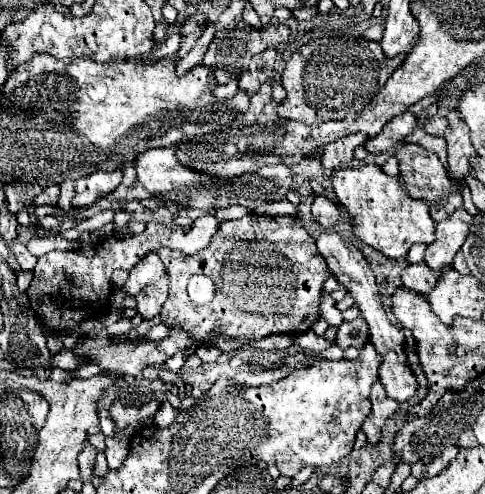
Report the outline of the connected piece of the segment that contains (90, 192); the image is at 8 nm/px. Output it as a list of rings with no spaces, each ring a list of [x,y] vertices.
[[[98,171],[92,173],[88,177],[82,177],[74,183],[76,193],[72,197],[72,207],[80,209],[86,205],[92,205],[98,197],[104,197],[108,193],[112,193],[122,181],[122,171]]]

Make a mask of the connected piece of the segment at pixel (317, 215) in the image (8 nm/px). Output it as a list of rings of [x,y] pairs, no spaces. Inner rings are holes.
[[[318,195],[318,197],[314,199],[314,203],[312,203],[312,219],[318,221],[324,229],[336,225],[338,219],[344,217],[340,211],[342,211],[340,205],[328,201],[328,199],[322,197],[322,195]]]

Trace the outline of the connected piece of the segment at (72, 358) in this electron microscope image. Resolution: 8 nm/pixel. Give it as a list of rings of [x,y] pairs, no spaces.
[[[64,349],[54,356],[49,369],[60,368],[64,371],[73,371],[84,364],[85,361],[75,356],[71,350]]]

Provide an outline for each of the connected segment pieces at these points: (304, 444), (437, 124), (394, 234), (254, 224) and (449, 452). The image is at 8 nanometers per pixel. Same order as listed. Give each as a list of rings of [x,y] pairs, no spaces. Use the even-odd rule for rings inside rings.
[[[366,343],[360,349],[360,355],[352,361],[318,360],[308,368],[294,370],[286,378],[256,387],[258,393],[240,393],[248,403],[252,403],[252,411],[260,411],[264,419],[260,419],[260,427],[264,427],[264,437],[268,443],[260,443],[260,447],[252,447],[252,459],[260,459],[264,465],[276,465],[284,477],[294,477],[302,467],[326,467],[338,463],[346,457],[354,447],[354,433],[360,429],[362,421],[370,413],[370,387],[378,377],[380,355]]]
[[[432,115],[424,121],[424,131],[434,137],[442,137],[446,127],[448,127],[448,121],[446,121],[446,117],[440,117],[440,115]]]
[[[378,165],[338,169],[332,185],[338,203],[348,215],[354,237],[374,247],[388,259],[404,259],[414,243],[430,245],[434,241],[434,221],[430,219],[428,205],[410,199],[404,187],[398,183],[398,177],[386,175]]]
[[[246,215],[236,221],[220,223],[210,245],[196,255],[182,255],[180,251],[160,249],[170,287],[168,299],[162,309],[162,317],[144,320],[135,326],[122,318],[106,328],[114,342],[129,332],[135,333],[136,342],[147,342],[147,330],[152,325],[164,323],[168,327],[182,327],[192,335],[196,343],[208,343],[210,333],[226,337],[262,339],[274,333],[300,335],[318,321],[318,305],[322,297],[322,285],[330,277],[324,257],[318,253],[316,241],[306,233],[300,219],[292,217],[266,217]],[[192,273],[208,275],[216,283],[216,297],[206,305],[194,305],[188,301],[186,283],[182,279]]]
[[[448,447],[448,449],[444,449],[444,451],[442,451],[438,457],[434,457],[428,465],[424,465],[422,477],[434,477],[434,475],[438,475],[442,469],[448,467],[448,463],[454,459],[454,455],[456,455],[458,451],[460,451],[458,447]]]

